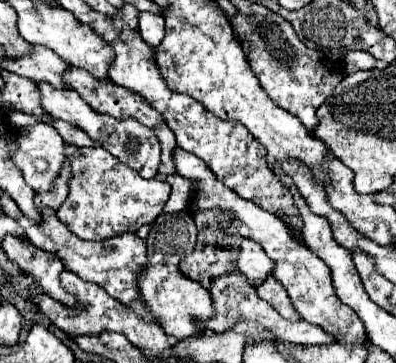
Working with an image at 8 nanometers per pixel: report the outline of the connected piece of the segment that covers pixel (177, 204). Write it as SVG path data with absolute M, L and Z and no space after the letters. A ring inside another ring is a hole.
M157 174L155 176L157 180L165 180L171 184L171 196L165 204L165 214L175 214L175 212L181 212L187 208L187 200L189 200L189 192L191 192L191 186L193 182L189 178L183 178L181 174L173 174L173 176L161 176Z

